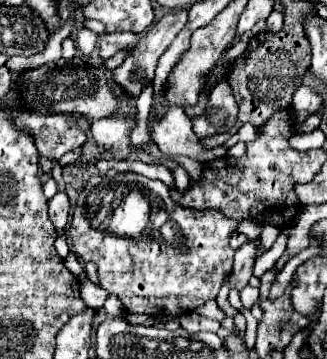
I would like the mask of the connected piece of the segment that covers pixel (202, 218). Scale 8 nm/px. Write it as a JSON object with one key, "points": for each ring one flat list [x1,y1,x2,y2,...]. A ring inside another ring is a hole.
{"points":[[123,172,115,178,97,174,89,178,77,198,71,222,73,226,69,228,73,248,77,256,83,258,83,262,97,264,101,288,105,288,107,292,115,292,131,314,181,316,185,312,191,312,207,300,215,300,219,288,223,286,223,280,231,274,235,251,229,246,229,238,237,230,237,221,227,218,219,210,183,210,183,226,173,224,175,234,163,236,163,226,169,224,175,214,175,210,171,210,169,206,175,206,175,202,169,196,167,184,135,172],[147,186,151,186,151,192,147,190],[129,194,133,194,135,202,147,202,149,216,153,210,151,228,147,224,143,238,115,236,111,232,95,230,89,226,89,214,93,214,93,220,95,214,101,214,101,218,105,218,105,202,129,202]]}

